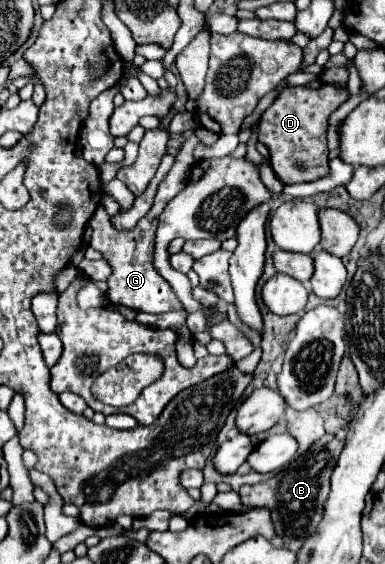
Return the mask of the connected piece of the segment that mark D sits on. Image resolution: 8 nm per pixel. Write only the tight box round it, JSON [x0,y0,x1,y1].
[258,84,350,184]

